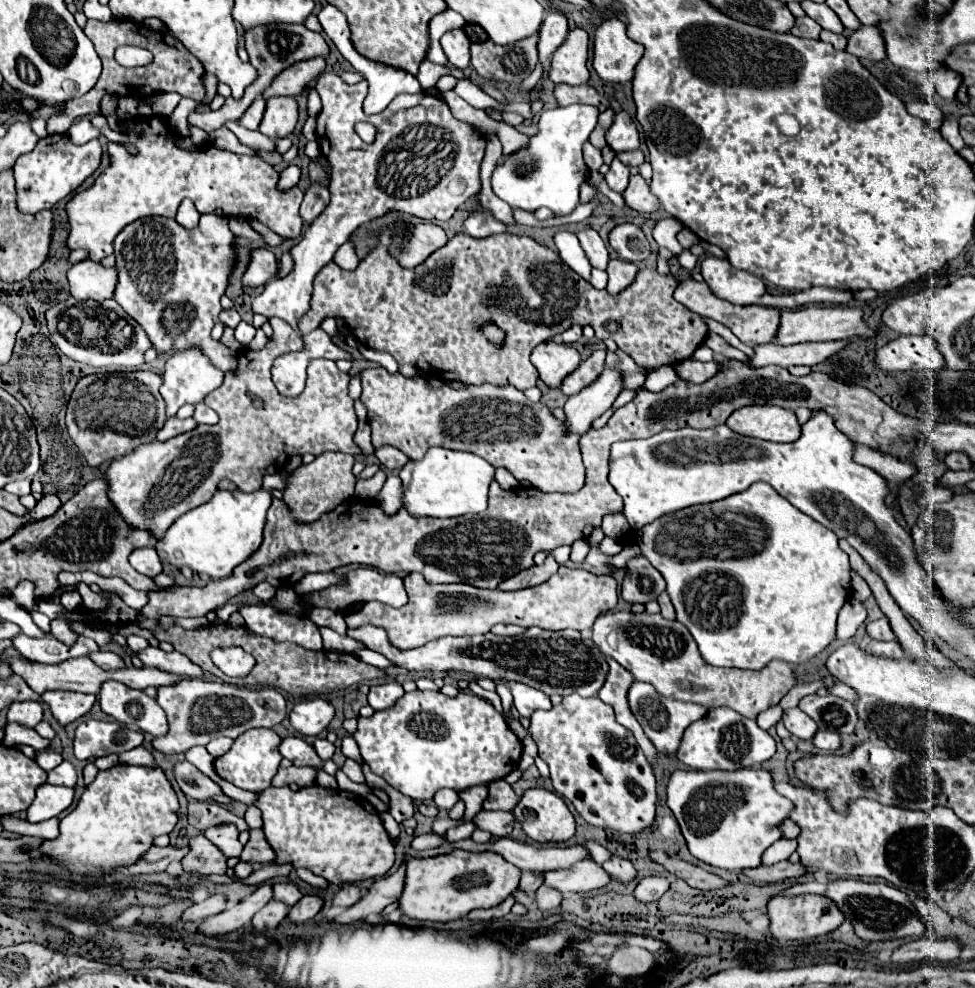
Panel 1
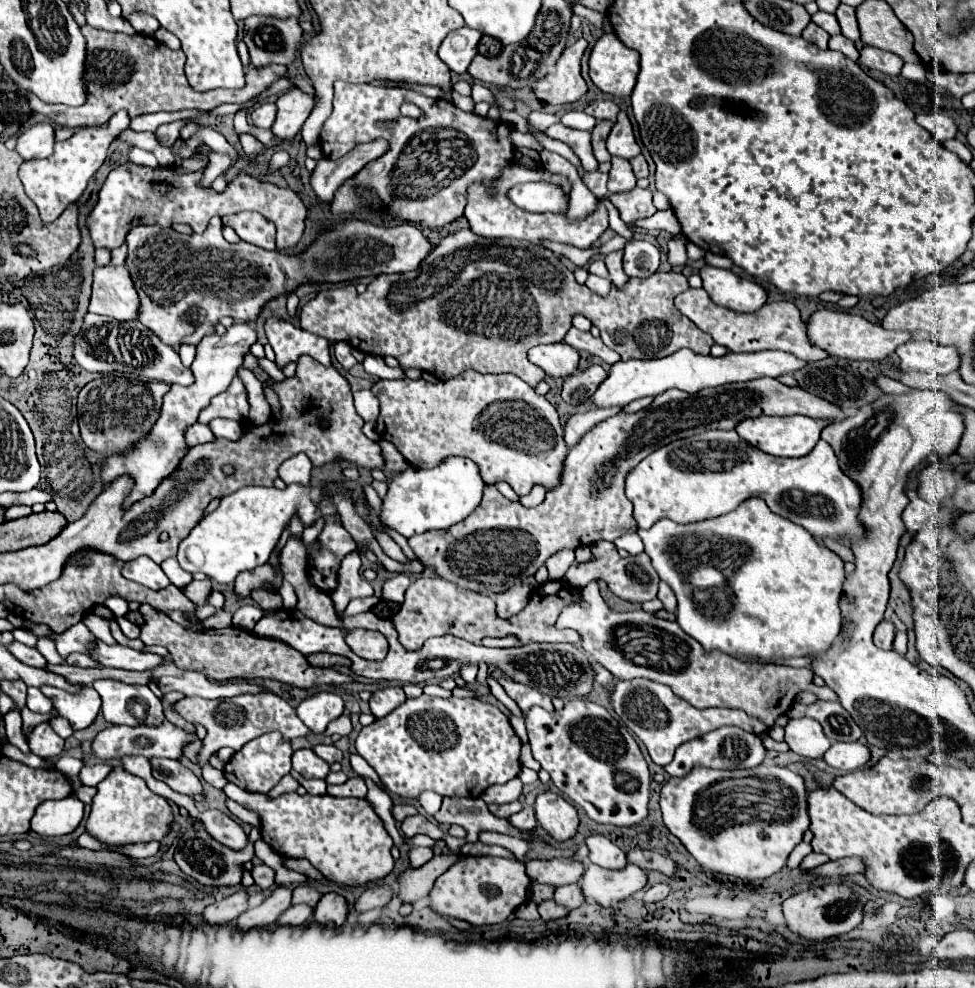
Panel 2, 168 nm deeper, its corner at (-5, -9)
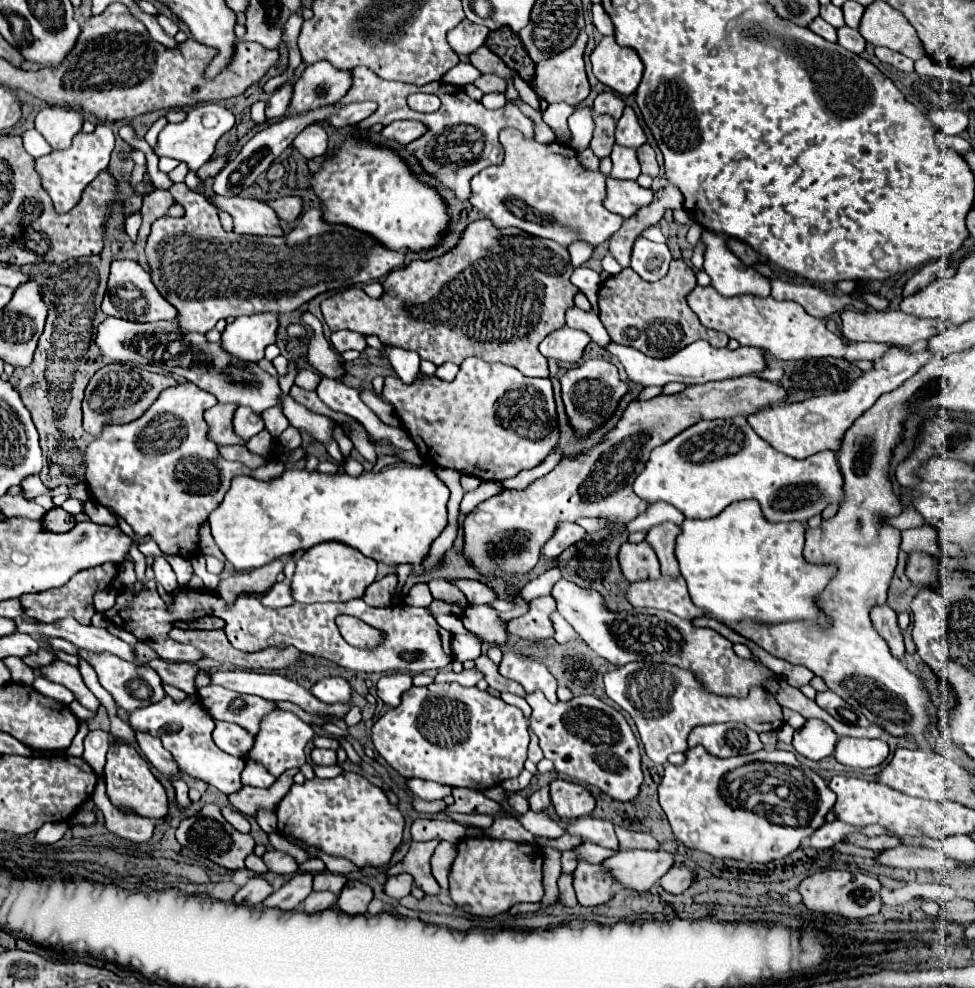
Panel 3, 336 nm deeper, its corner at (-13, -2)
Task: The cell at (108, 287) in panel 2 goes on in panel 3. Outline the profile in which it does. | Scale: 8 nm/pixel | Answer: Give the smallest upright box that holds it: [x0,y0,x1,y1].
[102,260,176,322]

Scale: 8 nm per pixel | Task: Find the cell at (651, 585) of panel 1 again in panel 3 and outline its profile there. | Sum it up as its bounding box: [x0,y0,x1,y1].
[618,540,660,582]

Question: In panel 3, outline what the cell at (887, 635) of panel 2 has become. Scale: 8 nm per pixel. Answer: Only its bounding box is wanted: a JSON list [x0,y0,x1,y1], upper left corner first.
[870,604,904,660]

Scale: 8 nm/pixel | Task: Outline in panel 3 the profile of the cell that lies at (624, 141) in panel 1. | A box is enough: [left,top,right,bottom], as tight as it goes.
[616,106,646,148]

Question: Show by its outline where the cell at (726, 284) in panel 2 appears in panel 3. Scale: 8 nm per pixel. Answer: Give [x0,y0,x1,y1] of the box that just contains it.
[700,230,770,296]

